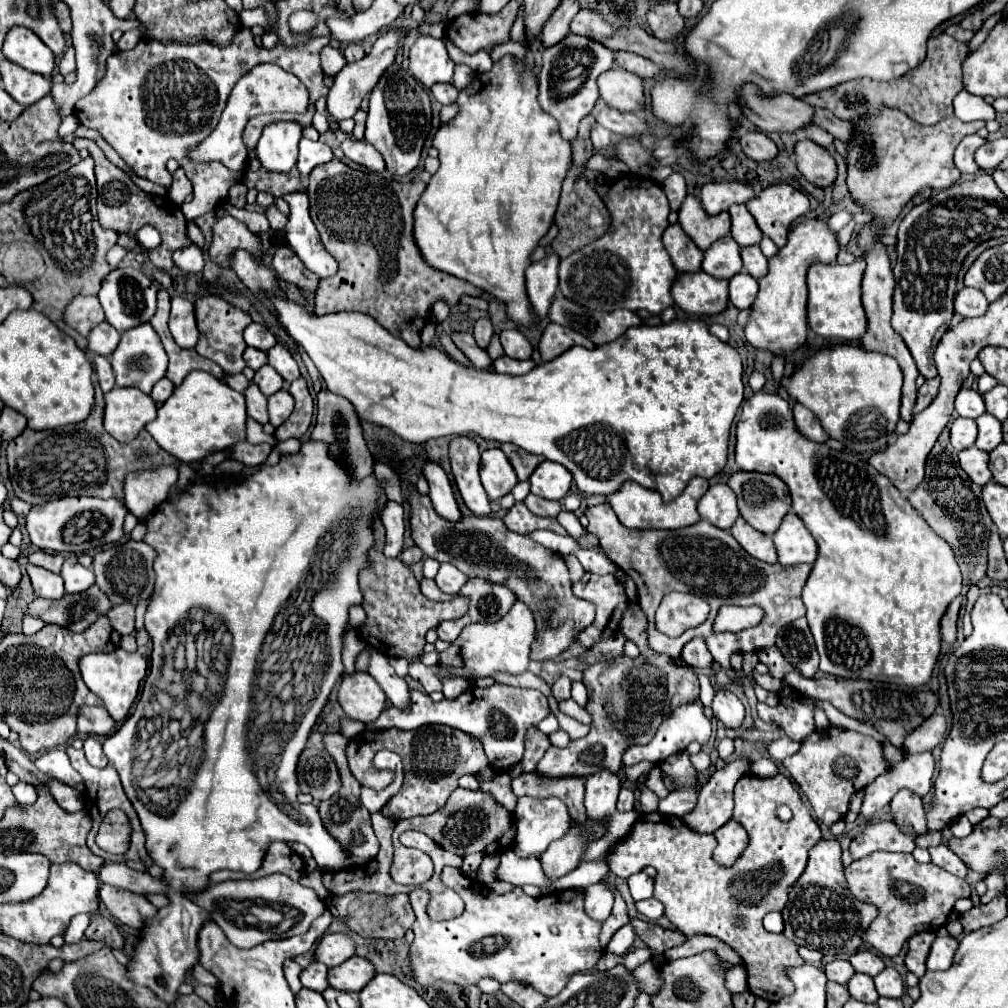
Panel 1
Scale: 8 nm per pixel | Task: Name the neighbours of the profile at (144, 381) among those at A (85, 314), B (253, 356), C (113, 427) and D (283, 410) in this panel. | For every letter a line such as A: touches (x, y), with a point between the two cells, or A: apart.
A: apart
B: apart
C: touches (133, 388)
D: apart

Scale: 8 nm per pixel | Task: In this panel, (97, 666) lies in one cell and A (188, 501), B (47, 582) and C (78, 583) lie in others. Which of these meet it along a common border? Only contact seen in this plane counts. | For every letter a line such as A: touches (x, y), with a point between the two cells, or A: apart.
A: touches (130, 712)
B: apart
C: apart

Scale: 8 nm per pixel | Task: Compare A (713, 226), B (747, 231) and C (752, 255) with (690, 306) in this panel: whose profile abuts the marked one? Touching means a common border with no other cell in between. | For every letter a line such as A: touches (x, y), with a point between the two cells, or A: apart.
A: apart
B: apart
C: apart

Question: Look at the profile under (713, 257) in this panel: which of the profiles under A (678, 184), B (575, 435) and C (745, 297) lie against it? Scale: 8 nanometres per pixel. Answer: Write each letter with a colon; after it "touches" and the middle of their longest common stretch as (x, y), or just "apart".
A: apart
B: apart
C: touches (735, 273)

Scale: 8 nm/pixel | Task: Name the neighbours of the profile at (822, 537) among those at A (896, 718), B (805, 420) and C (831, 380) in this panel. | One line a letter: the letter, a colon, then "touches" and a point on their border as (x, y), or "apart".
A: touches (870, 681)
B: touches (801, 433)
C: touches (851, 451)

